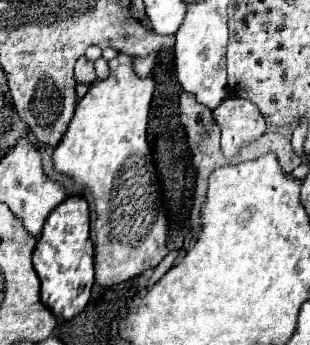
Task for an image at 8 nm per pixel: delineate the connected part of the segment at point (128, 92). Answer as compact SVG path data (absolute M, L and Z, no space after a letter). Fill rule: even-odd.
M119 54L109 62L109 78L91 84L89 92L79 100L73 120L53 152L55 172L67 174L75 184L87 188L95 200L95 284L109 288L131 280L133 276L155 268L167 252L181 248L187 226L171 226L159 194L159 182L151 150L147 144L147 118L153 96L153 78L139 78L131 66L131 56Z

